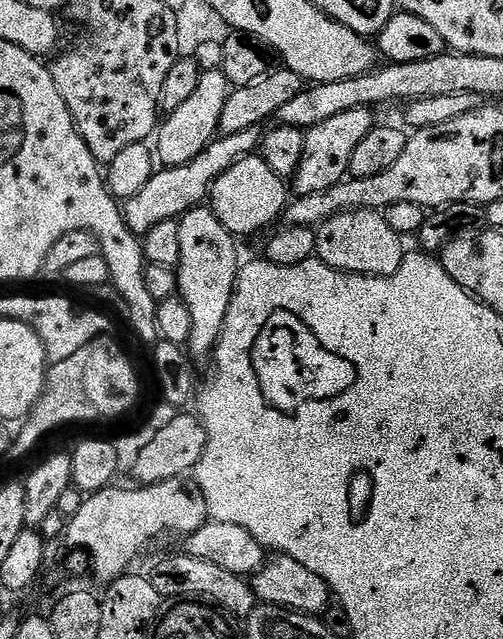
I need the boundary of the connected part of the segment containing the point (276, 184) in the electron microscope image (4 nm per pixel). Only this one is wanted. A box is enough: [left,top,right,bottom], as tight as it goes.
[210,153,290,236]

